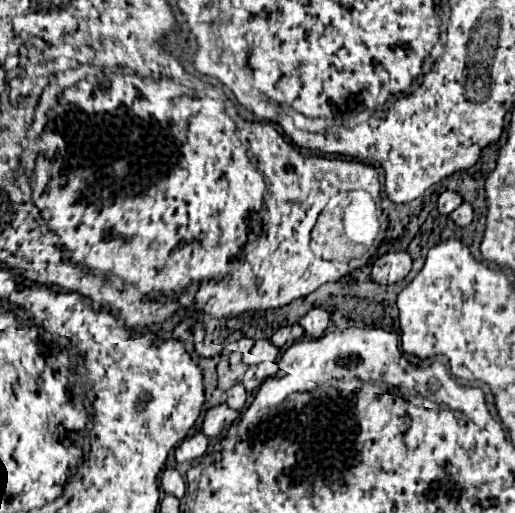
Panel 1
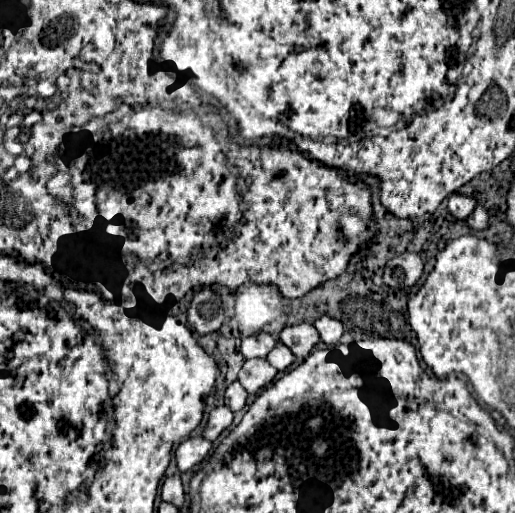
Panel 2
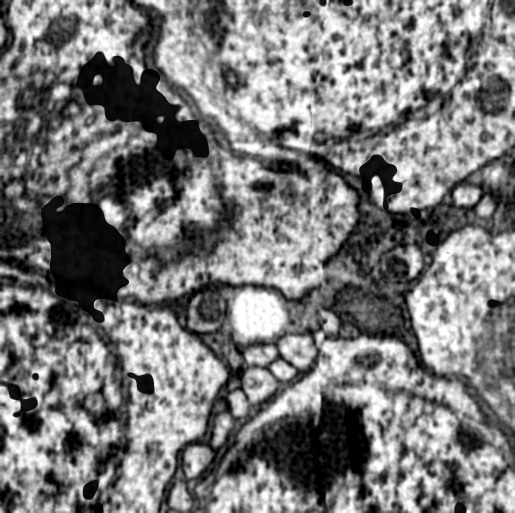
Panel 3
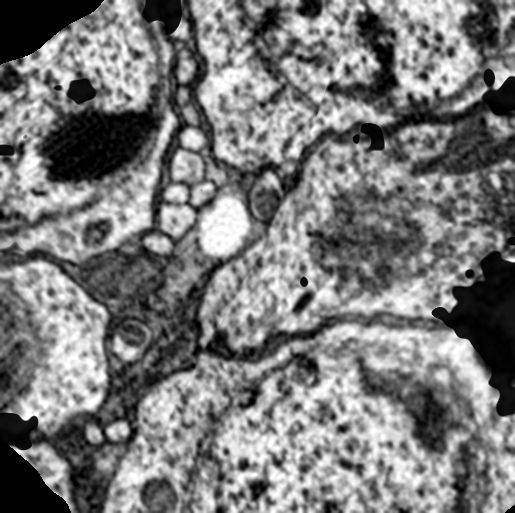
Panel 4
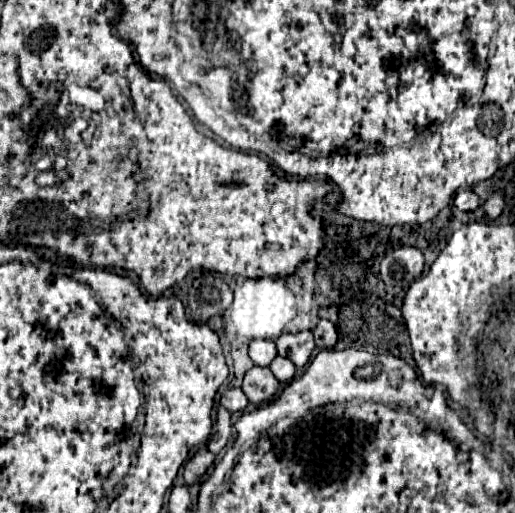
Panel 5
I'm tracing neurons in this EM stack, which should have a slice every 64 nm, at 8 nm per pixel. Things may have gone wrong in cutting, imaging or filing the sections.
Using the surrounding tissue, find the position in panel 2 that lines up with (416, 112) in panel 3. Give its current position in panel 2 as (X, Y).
(414, 122)

